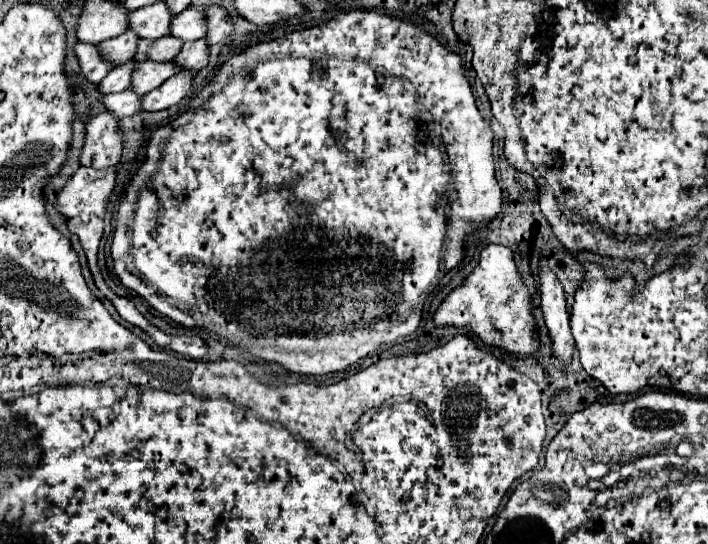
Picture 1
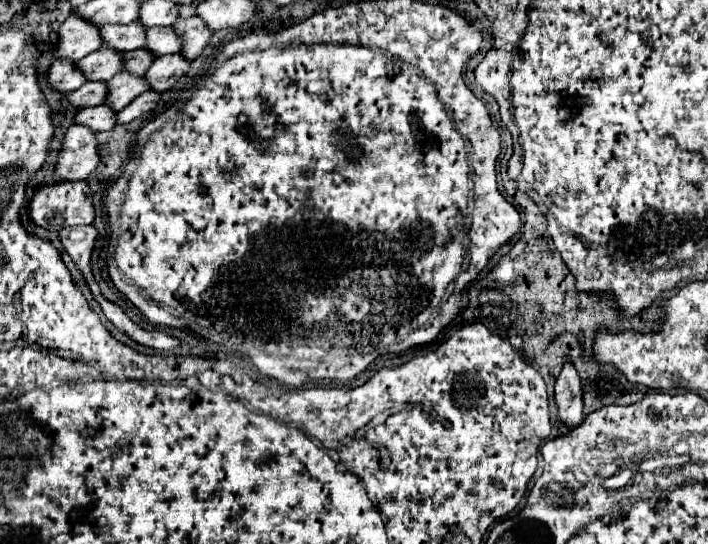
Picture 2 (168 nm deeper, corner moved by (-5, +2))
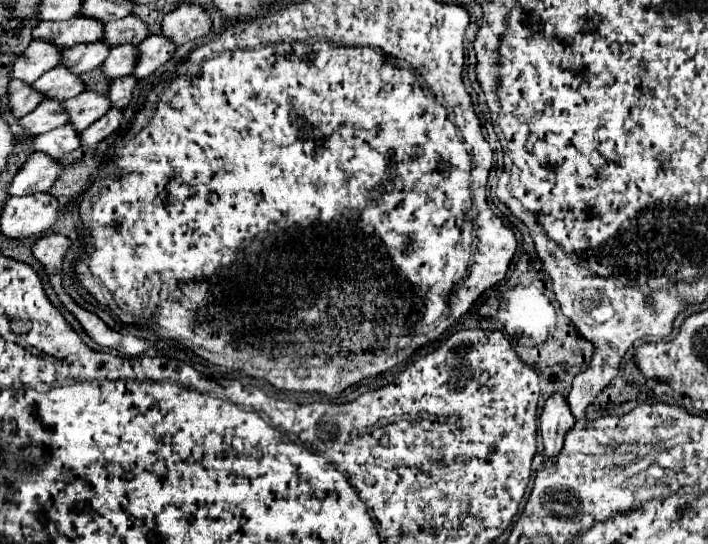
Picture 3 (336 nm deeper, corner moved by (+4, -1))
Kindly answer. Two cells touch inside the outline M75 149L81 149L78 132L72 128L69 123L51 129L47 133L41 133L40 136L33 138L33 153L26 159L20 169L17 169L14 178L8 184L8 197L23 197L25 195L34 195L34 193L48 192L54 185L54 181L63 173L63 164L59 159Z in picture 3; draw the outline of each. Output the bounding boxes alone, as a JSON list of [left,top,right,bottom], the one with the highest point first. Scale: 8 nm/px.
[[33,123,81,160],[8,152,64,197]]

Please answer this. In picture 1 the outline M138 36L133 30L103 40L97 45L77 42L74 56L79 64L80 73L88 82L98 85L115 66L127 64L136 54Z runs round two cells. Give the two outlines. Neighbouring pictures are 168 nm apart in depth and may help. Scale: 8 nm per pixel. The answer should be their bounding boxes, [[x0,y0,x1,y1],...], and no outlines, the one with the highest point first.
[[96,29,138,67],[74,42,113,85]]

